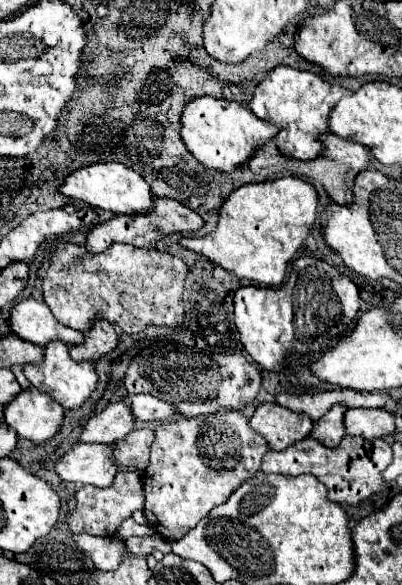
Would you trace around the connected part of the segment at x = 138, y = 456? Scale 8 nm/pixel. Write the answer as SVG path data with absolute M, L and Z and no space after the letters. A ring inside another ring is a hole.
M137 429L135 433L129 433L125 439L121 439L115 447L117 463L127 465L139 471L147 469L147 455L151 449L151 443L155 439L153 429Z

